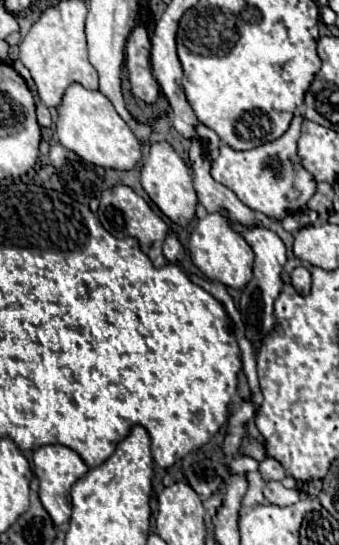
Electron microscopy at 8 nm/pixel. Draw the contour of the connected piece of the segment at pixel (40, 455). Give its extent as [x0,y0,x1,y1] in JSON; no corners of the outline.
[33,445,89,525]

